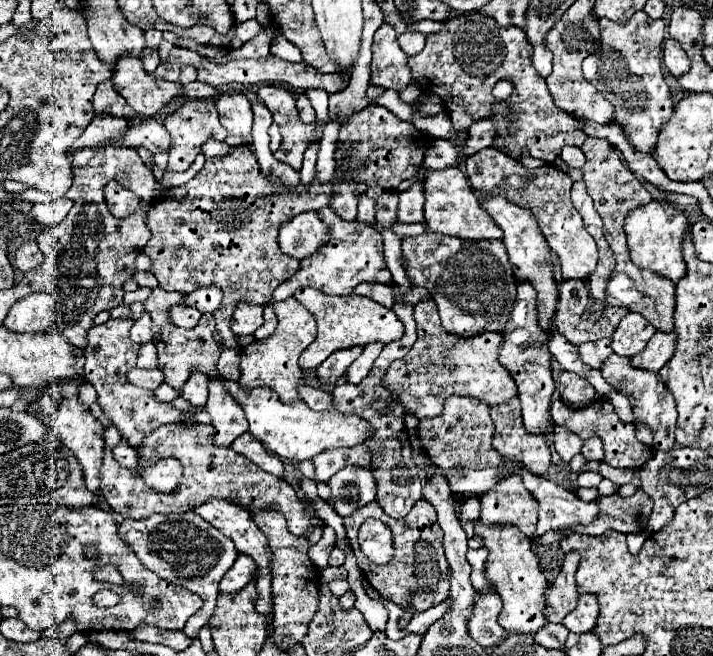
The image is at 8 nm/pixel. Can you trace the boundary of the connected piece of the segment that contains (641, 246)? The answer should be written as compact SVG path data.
M651 201L649 205L633 209L627 219L625 219L625 233L627 233L627 243L631 251L631 261L641 267L655 271L673 283L679 283L685 277L687 265L681 255L683 251L683 237L689 229L689 221L685 213L665 201Z

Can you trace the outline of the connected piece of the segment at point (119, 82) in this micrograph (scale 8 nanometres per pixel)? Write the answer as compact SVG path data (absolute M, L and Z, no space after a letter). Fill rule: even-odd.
M127 55L121 59L111 81L133 107L133 111L143 117L155 117L171 101L183 103L183 85L155 79L153 73L143 69L143 63L137 57Z

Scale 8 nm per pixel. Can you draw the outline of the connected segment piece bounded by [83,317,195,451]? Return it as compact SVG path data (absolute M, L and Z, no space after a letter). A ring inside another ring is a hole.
M109 319L103 325L91 327L87 333L87 345L85 345L85 379L95 387L97 401L103 409L103 413L111 419L111 423L119 429L121 437L139 451L141 441L145 435L167 423L185 423L192 425L192 419L184 419L181 411L177 411L171 403L161 403L155 399L153 391L135 387L125 381L125 371L135 367L139 345L129 339L129 329L133 327L133 319Z

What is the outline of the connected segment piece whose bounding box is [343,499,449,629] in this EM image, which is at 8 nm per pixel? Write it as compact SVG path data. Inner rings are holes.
M419 499L419 503L413 505L409 515L405 515L401 519L389 517L377 501L371 501L367 507L363 507L361 511L355 511L353 515L349 515L349 519L343 519L343 521L345 521L345 527L347 527L351 549L357 557L357 565L365 573L365 577L369 579L371 587L377 589L383 597L389 597L395 605L403 607L405 613L399 619L399 629L405 629L409 619L417 611L425 611L425 609L429 609L437 603L443 603L447 599L447 595L449 595L449 563L447 563L445 553L443 553L443 543L441 543L443 535L441 535L439 523L437 523L435 507L431 503L427 503L427 499ZM369 517L381 519L393 531L395 555L387 565L371 563L359 549L357 531L361 527L363 519L369 519Z

